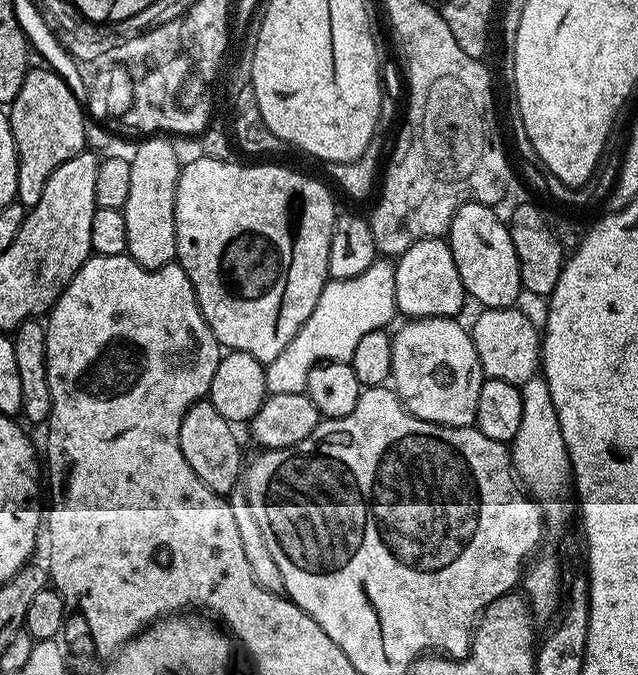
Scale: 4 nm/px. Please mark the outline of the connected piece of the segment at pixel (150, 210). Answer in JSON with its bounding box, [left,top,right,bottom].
[122,135,182,268]

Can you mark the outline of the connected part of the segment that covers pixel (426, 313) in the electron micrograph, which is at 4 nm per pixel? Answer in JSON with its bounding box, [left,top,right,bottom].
[394,238,465,318]

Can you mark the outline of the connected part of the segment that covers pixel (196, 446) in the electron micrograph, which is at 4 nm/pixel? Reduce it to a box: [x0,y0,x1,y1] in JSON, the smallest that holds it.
[180,398,246,497]

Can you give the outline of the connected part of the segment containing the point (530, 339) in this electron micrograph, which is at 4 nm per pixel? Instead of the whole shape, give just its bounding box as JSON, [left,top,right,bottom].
[472,308,542,386]

